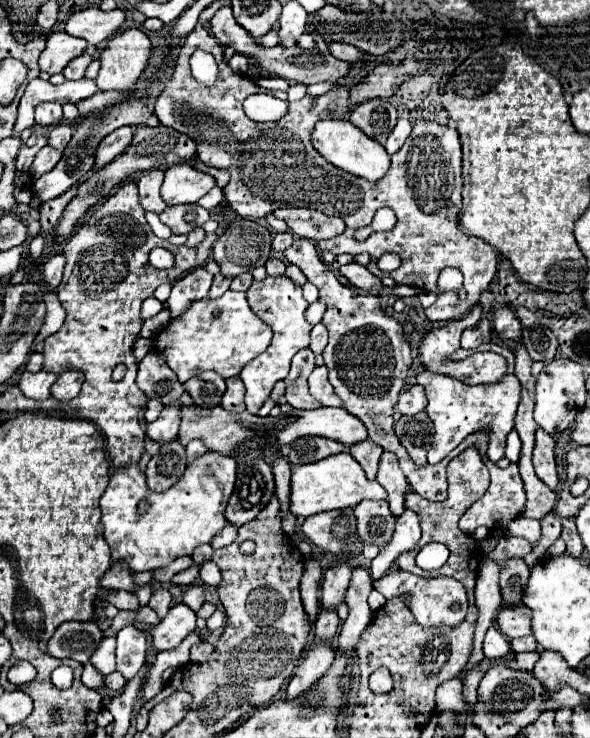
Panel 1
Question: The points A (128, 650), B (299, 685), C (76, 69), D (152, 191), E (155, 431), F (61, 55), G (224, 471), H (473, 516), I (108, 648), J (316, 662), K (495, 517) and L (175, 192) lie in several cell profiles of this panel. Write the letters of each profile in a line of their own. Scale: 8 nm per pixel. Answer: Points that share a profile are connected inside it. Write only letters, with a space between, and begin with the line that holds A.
A
B J
C
D
E
F
G
H K
I
L

